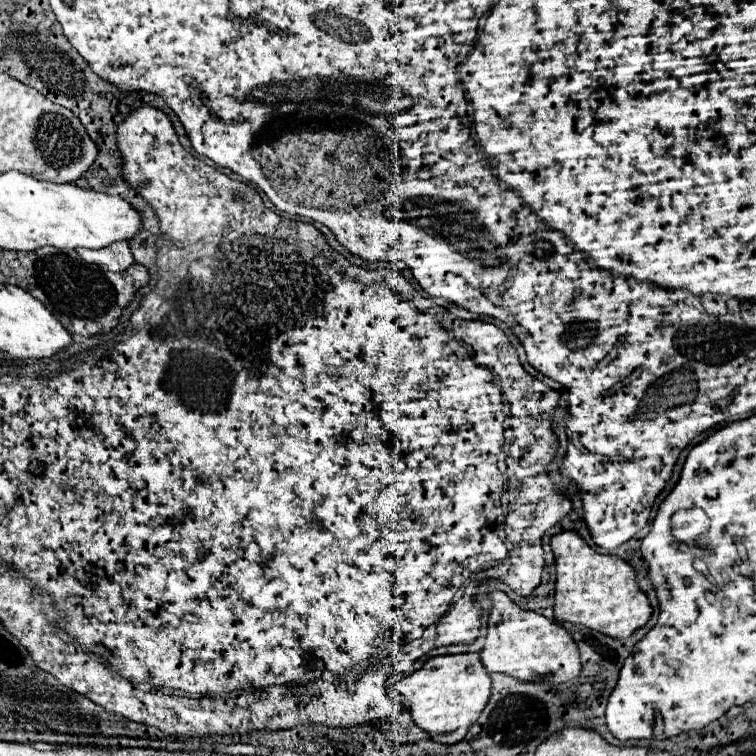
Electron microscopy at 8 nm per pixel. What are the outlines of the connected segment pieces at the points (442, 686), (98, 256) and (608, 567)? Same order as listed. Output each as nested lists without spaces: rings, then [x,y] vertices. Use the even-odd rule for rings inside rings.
[[[480,652],[434,656],[422,670],[414,672],[410,678],[402,678],[396,684],[396,690],[404,696],[404,704],[408,706],[412,720],[440,744],[454,744],[466,736],[468,728],[484,710],[490,688],[492,680],[482,666]]]
[[[120,240],[116,244],[110,244],[106,248],[100,248],[100,250],[78,248],[76,252],[88,264],[96,264],[96,266],[100,266],[104,270],[110,270],[110,272],[122,272],[128,266],[132,266],[132,262],[134,262],[132,252],[130,252],[130,246],[128,246],[126,240]]]
[[[576,530],[554,534],[550,548],[556,558],[554,618],[558,622],[582,624],[612,638],[628,638],[650,620],[650,600],[640,590],[636,570],[626,560],[594,552]]]

